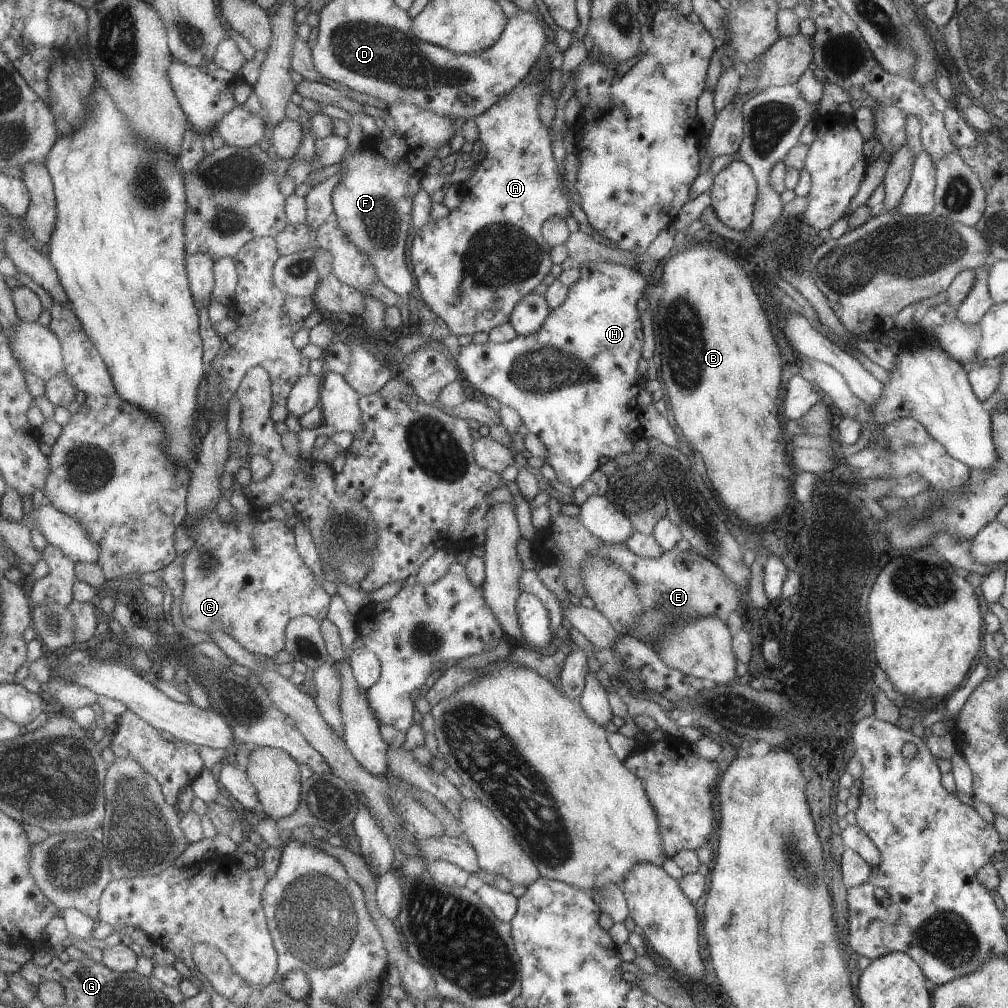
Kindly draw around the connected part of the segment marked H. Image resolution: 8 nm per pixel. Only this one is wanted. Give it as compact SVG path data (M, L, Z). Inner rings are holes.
M594 261L583 262L580 265L581 278L579 282L575 282L570 287L567 301L563 306L559 306L557 309L553 309L549 318L547 318L546 324L543 324L543 328L536 334L530 336L519 335L516 340L507 343L495 343L487 342L487 344L478 344L473 342L469 346L462 348L458 363L460 371L466 376L466 379L471 383L473 387L478 389L481 393L496 399L501 406L509 406L515 408L524 421L524 426L528 431L537 434L543 444L547 446L547 459L545 462L549 464L557 474L556 483L558 487L565 490L575 490L579 486L583 486L586 480L593 474L593 470L597 469L597 460L601 456L605 458L613 459L617 452L623 452L623 454L629 454L633 450L633 442L641 436L641 428L639 428L639 422L637 422L637 416L639 416L639 406L637 406L637 392L641 390L641 386L645 382L641 382L639 374L637 374L637 360L641 356L641 344L643 344L643 334L641 334L641 322L639 322L639 312L635 308L637 300L643 296L645 288L648 287L650 282L645 282L645 278L635 270L635 264L629 266L629 264L619 265L618 263L608 261Z

